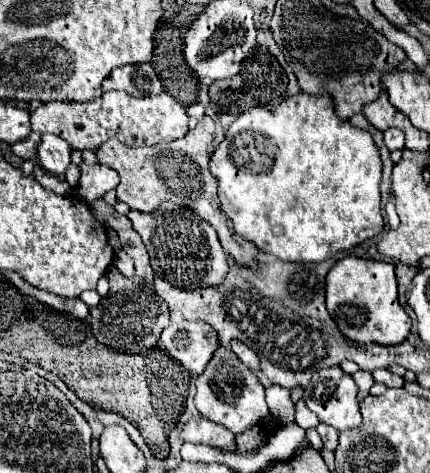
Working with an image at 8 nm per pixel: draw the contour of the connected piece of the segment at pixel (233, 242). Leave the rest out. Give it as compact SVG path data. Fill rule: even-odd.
M202 117L198 125L190 129L182 139L166 141L150 147L128 147L122 145L118 139L108 139L100 143L94 149L94 153L102 165L118 171L120 175L120 183L116 187L118 201L124 201L130 205L130 209L142 213L154 211L166 199L190 207L202 219L212 223L212 227L218 231L224 251L230 257L238 259L238 263L248 263L254 267L256 265L254 255L258 249L252 247L242 235L238 235L232 229L230 219L218 207L218 195L216 195L218 185L214 183L214 177L208 171L208 161L210 161L208 147L212 145L212 139L214 139L214 121L210 117Z

